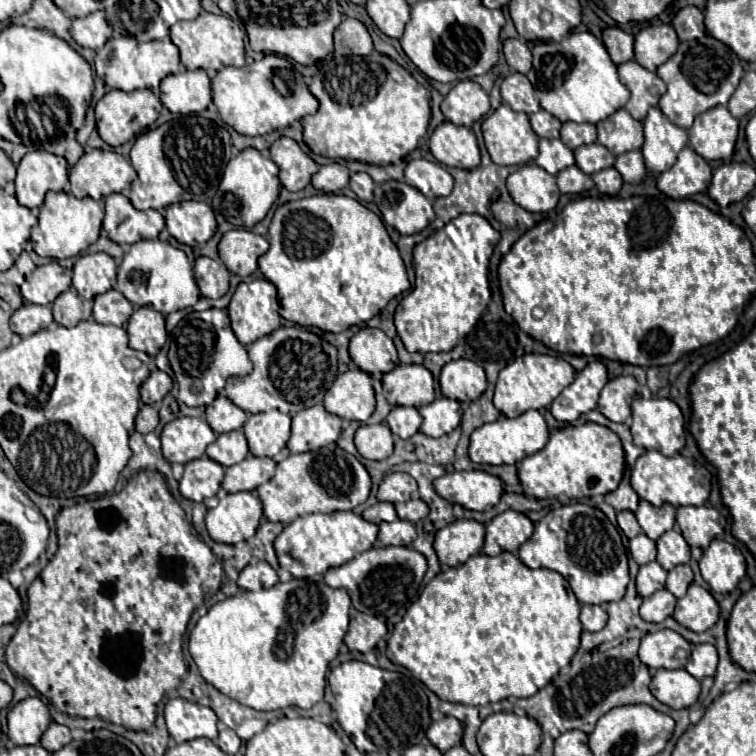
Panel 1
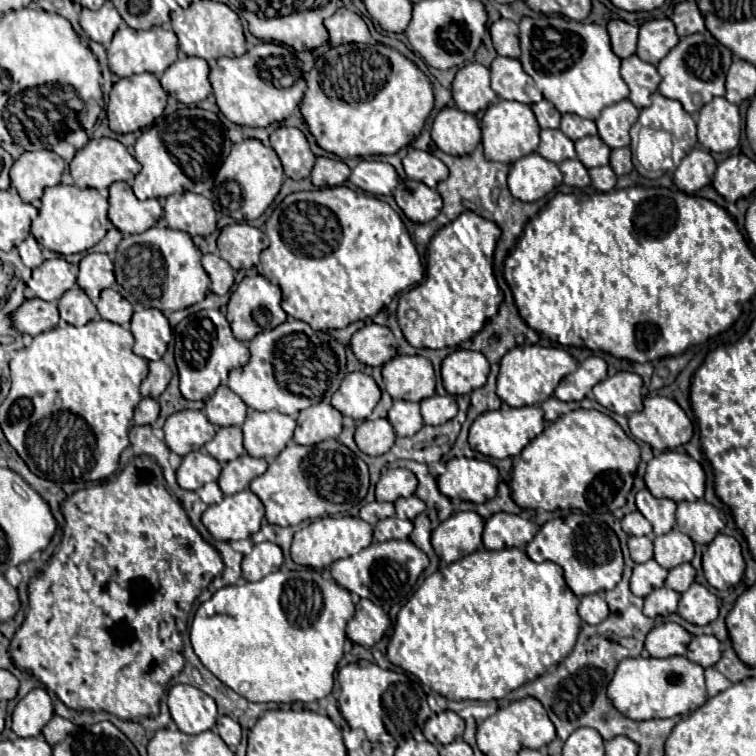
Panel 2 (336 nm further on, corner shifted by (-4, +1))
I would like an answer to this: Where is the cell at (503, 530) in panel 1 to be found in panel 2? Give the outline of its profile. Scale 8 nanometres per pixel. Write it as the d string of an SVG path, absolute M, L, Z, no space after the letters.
M494 513L484 523L482 543L486 549L504 549L504 547L524 549L528 541L532 541L536 531L538 527L520 515Z

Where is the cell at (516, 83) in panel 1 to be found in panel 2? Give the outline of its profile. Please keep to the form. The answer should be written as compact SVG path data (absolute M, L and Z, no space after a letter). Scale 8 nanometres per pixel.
M496 57L490 65L492 71L492 89L498 97L506 101L520 101L526 105L538 103L542 93L534 87L534 81L528 73L524 73L518 59Z

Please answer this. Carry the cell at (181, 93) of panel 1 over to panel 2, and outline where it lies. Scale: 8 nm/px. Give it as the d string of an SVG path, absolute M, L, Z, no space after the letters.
M180 57L160 77L162 87L186 105L204 101L212 87L208 81L208 63L200 57Z

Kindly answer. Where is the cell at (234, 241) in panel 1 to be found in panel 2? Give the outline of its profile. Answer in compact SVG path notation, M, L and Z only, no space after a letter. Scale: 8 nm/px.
M232 223L222 227L218 237L220 257L234 269L252 269L260 253L268 247L268 237L248 223Z

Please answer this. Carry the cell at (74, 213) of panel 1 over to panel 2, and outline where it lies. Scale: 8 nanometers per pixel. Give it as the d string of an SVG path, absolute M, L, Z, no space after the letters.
M54 185L44 189L38 217L32 221L32 235L36 241L60 255L80 253L94 247L108 231L108 199L96 189L80 189L76 185Z

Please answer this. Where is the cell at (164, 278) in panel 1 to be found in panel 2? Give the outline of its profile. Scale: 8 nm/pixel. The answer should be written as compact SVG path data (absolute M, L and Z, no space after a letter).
M150 227L138 235L124 235L114 257L114 273L138 303L160 311L178 311L202 301L210 289L210 277L200 265L202 251L192 243L188 233L168 227Z

